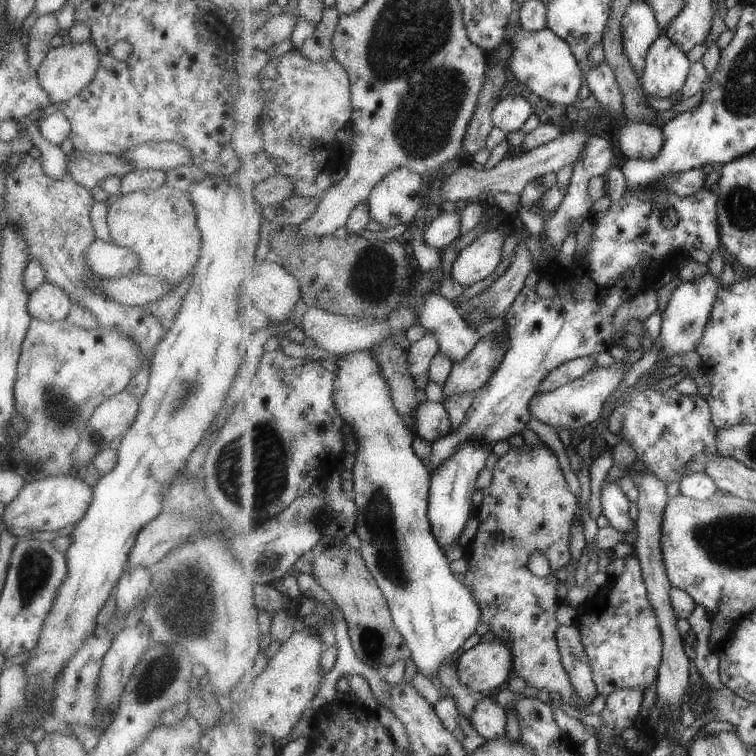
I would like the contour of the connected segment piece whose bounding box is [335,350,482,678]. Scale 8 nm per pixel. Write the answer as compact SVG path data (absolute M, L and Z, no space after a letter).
M371 350L341 355L341 360L337 360L336 364L335 406L351 425L352 436L357 443L353 488L354 499L359 507L355 531L362 540L360 551L390 602L395 624L412 650L414 664L425 676L433 678L439 675L443 664L457 660L457 650L461 650L463 644L477 632L477 626L482 622L482 607L470 587L459 575L453 573L444 549L435 538L428 515L433 472L413 451L413 440L417 434L399 414L382 367L371 356Z

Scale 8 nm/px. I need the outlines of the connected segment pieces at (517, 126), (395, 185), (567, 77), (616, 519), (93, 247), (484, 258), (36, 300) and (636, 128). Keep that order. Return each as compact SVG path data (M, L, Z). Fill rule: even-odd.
M509 95L501 99L493 109L492 117L495 126L505 134L521 130L523 124L533 116L533 106L527 98L519 95Z
M401 166L373 189L368 198L370 218L384 229L415 222L422 213L423 185L421 174Z
M520 26L517 34L509 40L513 46L509 68L517 80L525 84L532 92L550 104L572 106L578 102L579 90L585 86L586 78L583 78L582 65L575 56L571 45L549 27L537 32L529 32L527 28Z
M615 482L607 484L602 489L602 508L603 515L609 520L610 525L620 530L625 535L635 530L637 521L631 518L629 508L631 500L623 494L621 486Z
M97 238L85 250L85 266L98 276L119 278L139 273L139 262L131 250Z
M505 227L487 230L473 244L463 248L452 265L452 279L468 289L491 276L501 264L507 233Z
M43 282L28 292L27 314L43 322L52 323L66 318L72 300L55 284Z
M627 120L617 132L620 150L629 159L659 158L663 146L666 145L662 128L655 124Z

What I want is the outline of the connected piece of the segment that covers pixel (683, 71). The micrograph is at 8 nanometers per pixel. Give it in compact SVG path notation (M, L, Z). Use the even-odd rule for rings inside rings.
M663 31L649 49L647 66L640 78L642 87L649 95L658 98L681 94L693 64L687 53Z

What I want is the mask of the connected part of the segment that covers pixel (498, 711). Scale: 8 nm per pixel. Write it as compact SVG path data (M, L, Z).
M482 696L471 720L472 726L486 740L503 738L507 734L507 710L495 700L495 696Z

